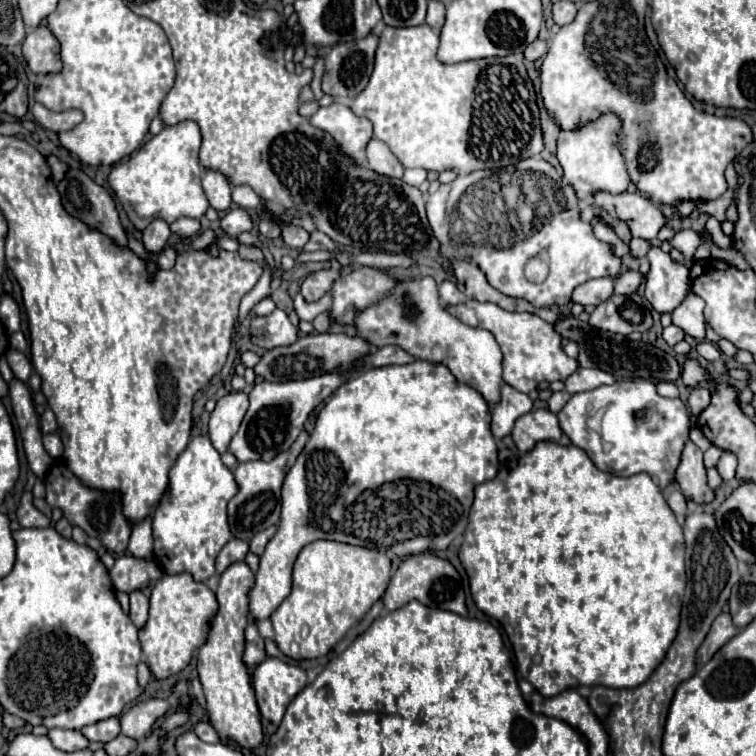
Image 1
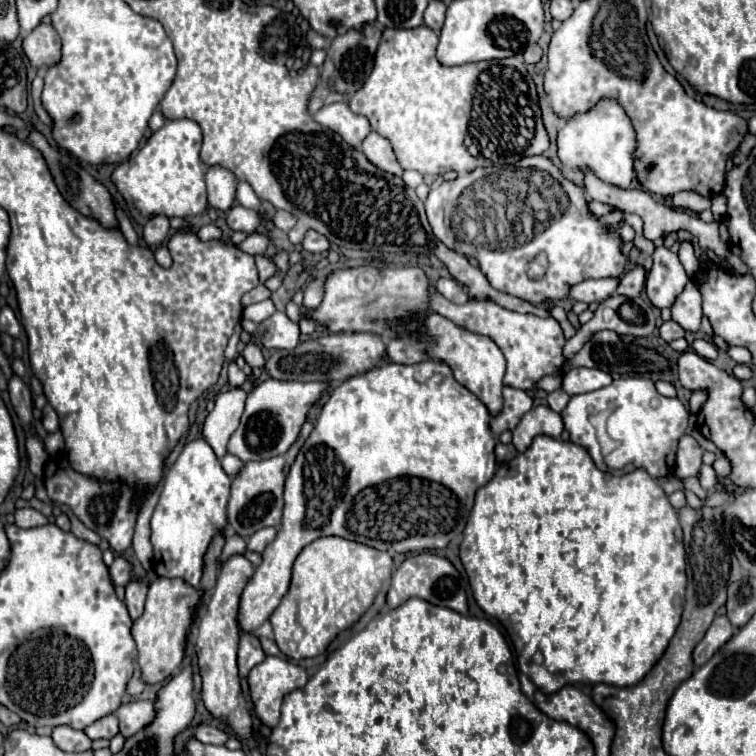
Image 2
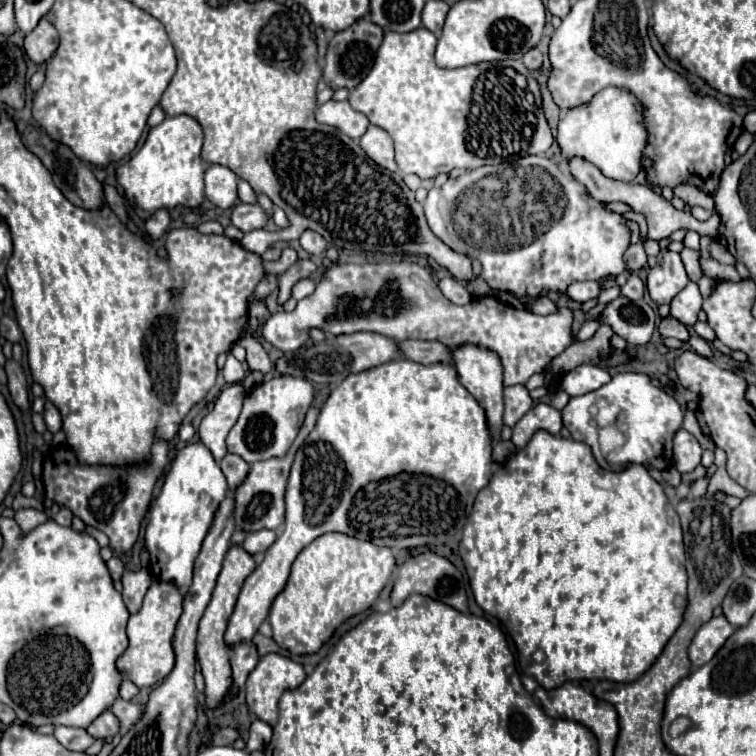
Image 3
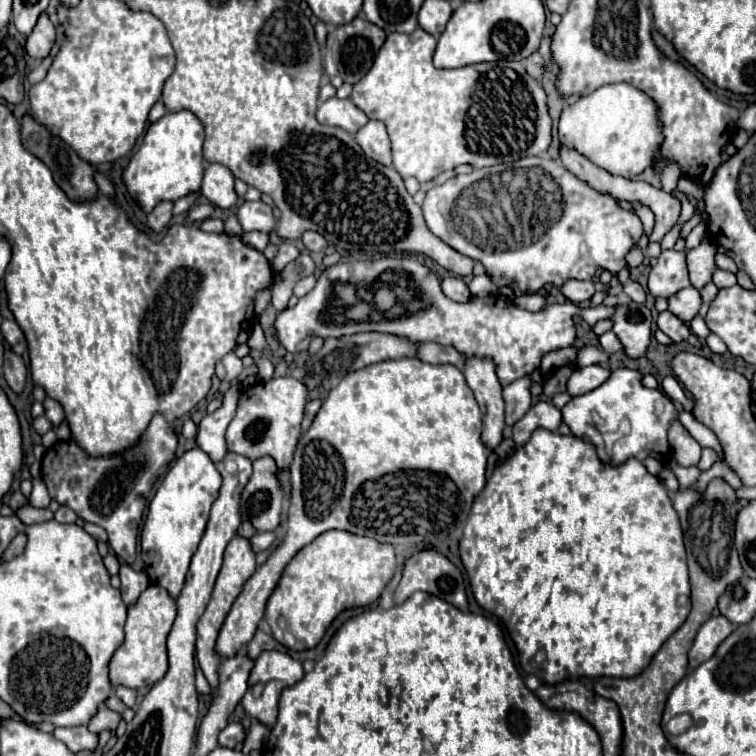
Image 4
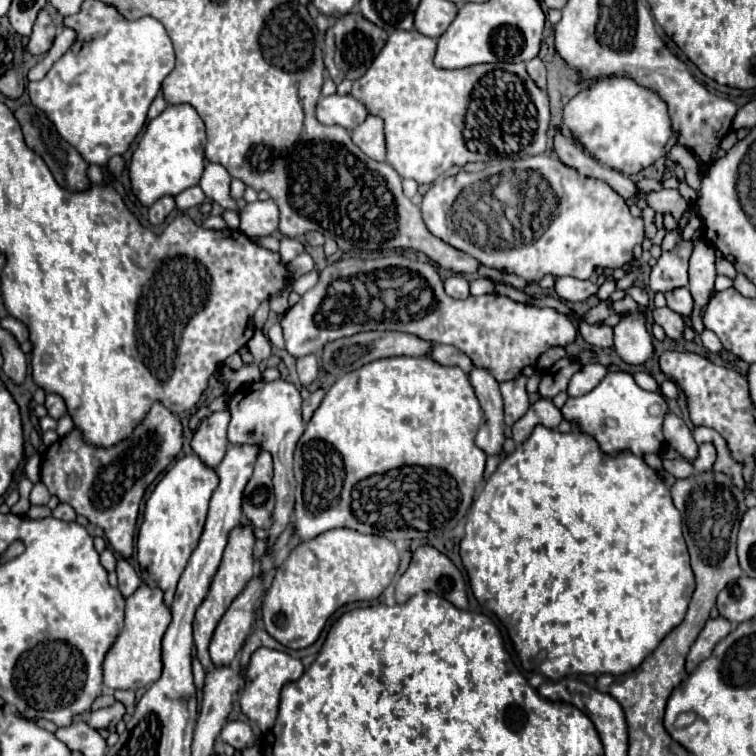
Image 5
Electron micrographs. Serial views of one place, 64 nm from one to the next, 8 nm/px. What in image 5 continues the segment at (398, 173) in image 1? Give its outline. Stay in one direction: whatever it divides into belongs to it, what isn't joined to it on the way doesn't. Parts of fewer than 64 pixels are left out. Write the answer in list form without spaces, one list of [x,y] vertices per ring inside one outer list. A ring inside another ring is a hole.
[[[368,116],[364,124],[356,126],[352,132],[352,142],[372,160],[386,162],[386,136],[384,122],[378,116]]]

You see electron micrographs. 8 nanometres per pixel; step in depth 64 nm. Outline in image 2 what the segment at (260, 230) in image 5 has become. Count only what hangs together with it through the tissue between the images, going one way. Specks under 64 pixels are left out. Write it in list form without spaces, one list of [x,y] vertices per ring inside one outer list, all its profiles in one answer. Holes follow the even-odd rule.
[[[234,206],[234,208],[228,210],[226,224],[228,224],[228,228],[232,232],[242,230],[242,232],[252,234],[258,228],[258,212],[256,210],[248,210],[244,206]]]

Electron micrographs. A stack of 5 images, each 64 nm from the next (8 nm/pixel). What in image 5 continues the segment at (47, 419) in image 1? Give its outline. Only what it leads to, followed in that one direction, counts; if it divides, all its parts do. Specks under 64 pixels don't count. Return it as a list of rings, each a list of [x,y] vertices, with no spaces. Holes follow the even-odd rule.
[[[48,394],[44,406],[46,406],[46,410],[48,410],[48,416],[52,416],[54,420],[60,420],[60,418],[66,414],[64,400],[62,400],[60,396],[56,396],[56,394]]]

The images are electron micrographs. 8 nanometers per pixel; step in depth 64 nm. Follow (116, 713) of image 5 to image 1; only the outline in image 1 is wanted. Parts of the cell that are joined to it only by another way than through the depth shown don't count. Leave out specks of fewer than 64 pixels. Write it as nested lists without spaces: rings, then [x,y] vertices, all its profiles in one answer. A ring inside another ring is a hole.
[[[108,718],[108,720],[100,720],[96,724],[84,726],[80,732],[90,742],[110,742],[112,738],[116,738],[120,734],[120,722],[118,722],[118,718]]]

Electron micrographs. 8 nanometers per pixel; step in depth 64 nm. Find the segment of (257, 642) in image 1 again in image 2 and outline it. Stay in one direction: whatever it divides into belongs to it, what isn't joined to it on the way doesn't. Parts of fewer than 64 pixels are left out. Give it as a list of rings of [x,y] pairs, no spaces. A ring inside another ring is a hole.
[[[244,632],[240,636],[240,648],[238,648],[238,668],[240,668],[240,676],[246,678],[248,672],[260,664],[260,660],[264,660],[266,654],[262,652],[260,640],[258,636],[254,636],[252,632]]]

